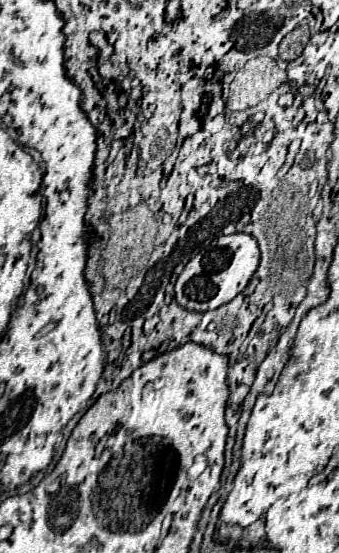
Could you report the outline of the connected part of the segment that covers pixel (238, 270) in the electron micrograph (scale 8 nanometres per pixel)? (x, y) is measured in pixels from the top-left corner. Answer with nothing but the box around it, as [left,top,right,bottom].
[174,233,260,313]

